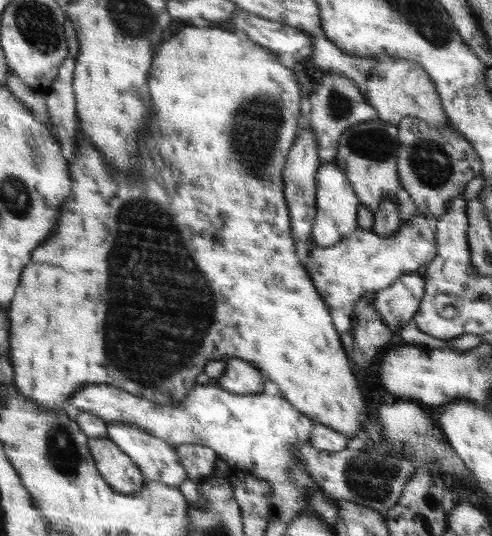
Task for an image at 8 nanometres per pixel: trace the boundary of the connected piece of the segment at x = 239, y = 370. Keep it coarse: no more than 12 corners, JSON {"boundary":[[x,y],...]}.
{"boundary":[[226,361],[214,385],[234,394],[264,393],[266,377],[252,365]]}

